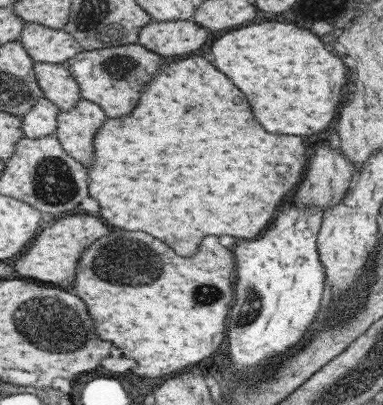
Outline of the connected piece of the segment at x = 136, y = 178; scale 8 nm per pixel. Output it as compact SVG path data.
M195 56L181 59L181 61L175 60L165 64L163 69L159 69L157 75L143 87L135 109L127 117L121 117L121 119L105 118L101 127L96 131L92 144L95 157L86 169L89 183L88 195L93 197L95 201L99 201L101 217L107 223L127 229L127 231L145 231L145 233L161 239L163 243L167 243L169 247L175 249L177 255L185 257L192 256L198 250L198 245L205 235L231 235L231 237L239 237L239 240L257 239L265 231L269 221L275 217L277 207L285 199L283 195L293 191L295 185L301 181L301 177L305 173L305 165L307 165L305 145L303 145L301 137L285 135L285 139L283 139L283 135L271 135L265 129L261 129L261 125L257 123L257 119L251 113L251 107L249 107L245 95L221 71L217 71L209 61L205 61L203 57Z

